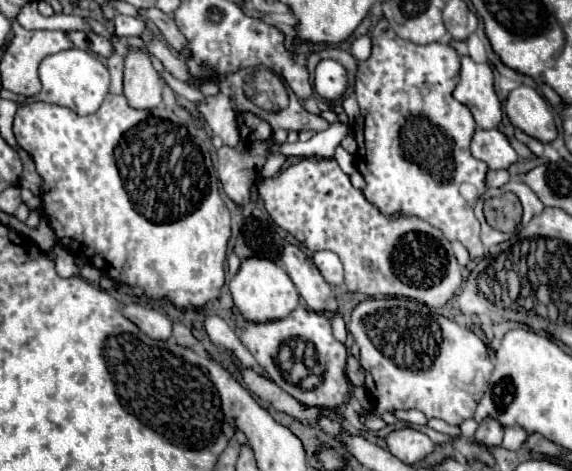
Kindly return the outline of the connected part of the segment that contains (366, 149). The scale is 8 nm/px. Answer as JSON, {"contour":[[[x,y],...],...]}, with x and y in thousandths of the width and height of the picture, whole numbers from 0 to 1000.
{"contour":[[[666,38],[649,64],[652,106],[649,119],[628,132],[621,161],[621,200],[631,229],[631,251],[621,268],[621,297],[628,323],[621,348],[638,374],[638,420],[673,454],[726,454],[736,467],[771,484],[781,510],[802,510],[823,548],[844,548],[848,527],[837,510],[837,467],[827,454],[834,420],[848,408],[851,348],[820,323],[820,301],[830,280],[830,255],[820,229],[792,208],[792,191],[806,157],[806,123],[785,93],[733,98],[698,81],[680,47]]]}

